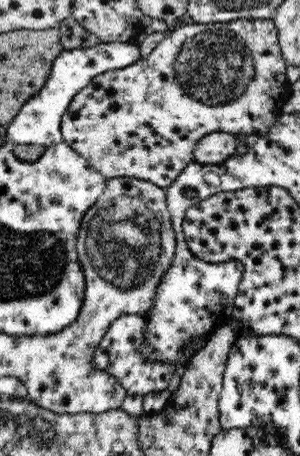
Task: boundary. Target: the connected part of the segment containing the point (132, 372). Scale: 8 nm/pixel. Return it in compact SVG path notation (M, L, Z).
M123 315L111 323L97 351L95 351L95 366L117 376L128 394L144 396L149 392L167 389L173 375L180 370L173 362L151 360L145 356L145 337L147 337L147 318L139 315Z

